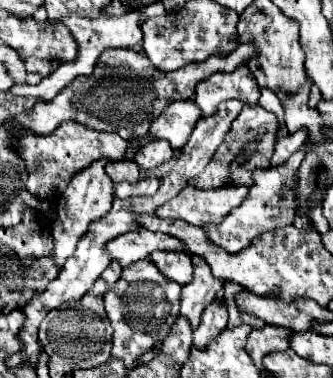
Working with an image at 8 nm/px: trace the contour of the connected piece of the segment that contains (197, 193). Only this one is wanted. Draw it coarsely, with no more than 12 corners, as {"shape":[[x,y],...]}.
{"shape":[[185,186],[157,216],[203,228],[223,222],[247,186],[195,190]]}

